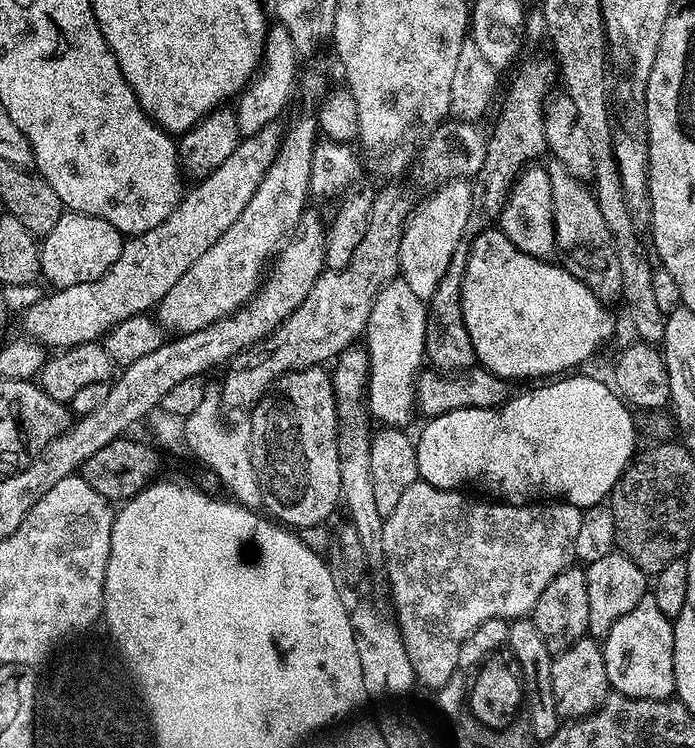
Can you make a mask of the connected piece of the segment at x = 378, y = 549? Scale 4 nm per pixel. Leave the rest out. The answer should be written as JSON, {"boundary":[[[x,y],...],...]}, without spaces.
{"boundary":[[[351,346],[338,357],[340,365],[331,369],[332,389],[336,395],[336,418],[340,438],[340,495],[342,504],[348,507],[347,519],[358,530],[362,541],[364,559],[369,569],[383,569],[385,516],[378,514],[374,499],[374,482],[370,479],[370,446],[372,436],[367,432],[370,416],[366,411],[366,389],[368,386],[368,354],[363,347]]]}

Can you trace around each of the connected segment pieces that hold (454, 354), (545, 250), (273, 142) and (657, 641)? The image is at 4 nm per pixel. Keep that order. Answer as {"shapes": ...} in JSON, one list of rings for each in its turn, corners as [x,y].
{"shapes":[[[[461,242],[458,250],[454,250],[454,258],[450,258],[450,266],[446,266],[442,282],[438,282],[438,290],[434,290],[434,294],[426,302],[428,306],[428,325],[424,339],[426,360],[433,369],[445,374],[467,372],[477,363],[476,351],[470,342],[470,334],[462,318],[462,282],[466,274],[468,249],[469,245]]],[[[532,162],[521,168],[512,189],[508,192],[508,200],[500,212],[498,227],[501,232],[526,254],[545,262],[557,255],[558,245],[554,234],[554,198],[550,192],[550,174],[547,167],[540,162]]],[[[279,123],[267,124],[258,134],[243,137],[234,154],[230,154],[218,170],[203,177],[197,188],[189,187],[183,193],[180,204],[166,222],[154,226],[154,230],[127,237],[122,254],[118,254],[118,262],[114,262],[102,278],[49,291],[49,296],[48,293],[41,295],[40,300],[22,314],[23,335],[49,349],[63,350],[99,341],[126,318],[151,313],[174,282],[178,282],[178,278],[182,278],[182,274],[186,274],[186,270],[190,270],[190,266],[194,266],[194,262],[234,226],[234,222],[238,222],[238,214],[246,210],[246,202],[254,198],[278,154],[282,139],[280,127]]],[[[645,594],[642,602],[630,610],[630,614],[622,614],[614,626],[610,626],[608,635],[603,637],[604,661],[606,662],[606,678],[613,693],[629,696],[637,700],[666,700],[675,693],[676,679],[674,678],[674,630],[673,617],[662,614],[651,594]]]]}

